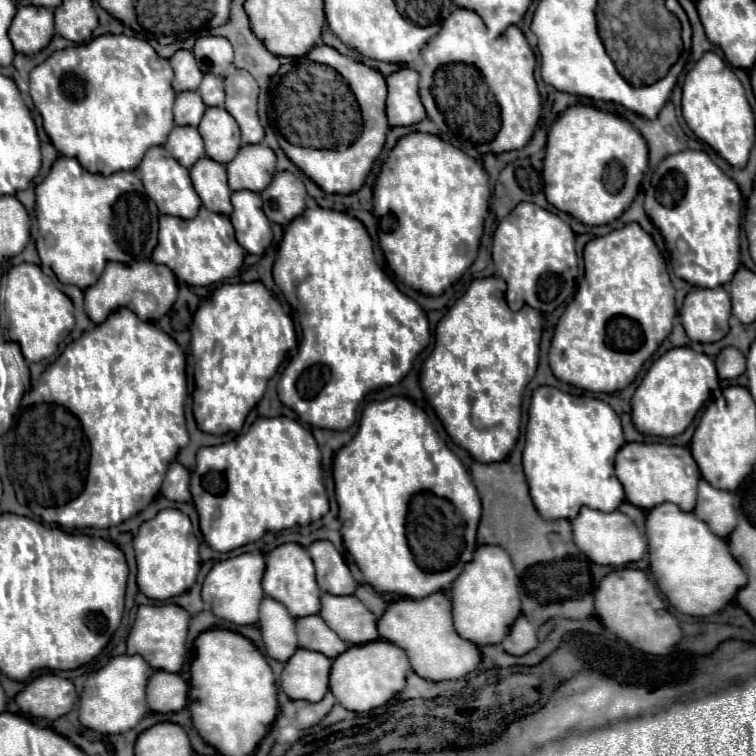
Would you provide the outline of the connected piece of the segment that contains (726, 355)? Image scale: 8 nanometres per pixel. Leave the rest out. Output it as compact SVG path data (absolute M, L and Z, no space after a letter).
M726 347L716 357L716 371L720 379L736 379L746 371L746 359L738 349Z

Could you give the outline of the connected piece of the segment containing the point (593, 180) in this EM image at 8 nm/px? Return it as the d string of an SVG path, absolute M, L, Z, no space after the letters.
M574 105L566 109L548 131L546 157L544 157L544 169L542 169L546 199L556 209L572 215L584 225L590 225L590 227L606 225L618 219L636 197L646 169L648 169L646 141L626 119L620 119L612 113L604 113L600 109L586 107L586 105Z

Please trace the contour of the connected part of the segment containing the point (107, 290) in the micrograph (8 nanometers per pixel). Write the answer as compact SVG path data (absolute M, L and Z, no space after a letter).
M140 261L132 265L108 263L100 279L84 291L84 311L94 323L104 323L106 317L118 307L132 309L144 321L158 321L162 315L170 311L170 307L176 301L176 295L178 295L176 277L164 265L152 261Z

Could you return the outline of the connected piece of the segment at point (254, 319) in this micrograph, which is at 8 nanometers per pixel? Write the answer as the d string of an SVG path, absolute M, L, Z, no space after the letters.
M224 283L194 313L192 323L192 357L194 357L194 393L192 411L198 429L212 435L240 431L246 415L262 399L268 379L278 371L286 353L298 345L292 319L280 307L278 299L260 283Z

